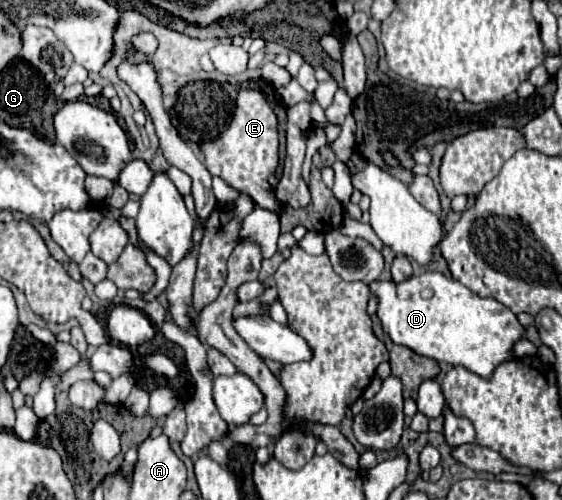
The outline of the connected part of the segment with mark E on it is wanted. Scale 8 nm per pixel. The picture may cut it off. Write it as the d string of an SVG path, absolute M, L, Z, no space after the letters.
M241 89L235 99L235 111L229 127L217 135L217 139L209 139L209 143L199 143L197 147L205 157L205 167L211 175L221 177L239 193L249 195L259 207L281 215L281 203L277 203L275 191L269 185L269 177L275 173L279 163L277 117L259 91Z

